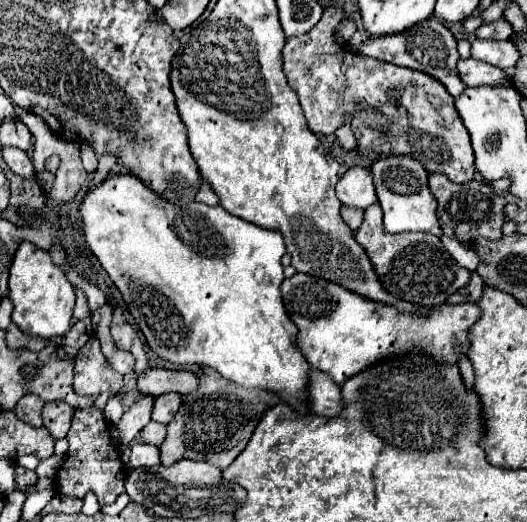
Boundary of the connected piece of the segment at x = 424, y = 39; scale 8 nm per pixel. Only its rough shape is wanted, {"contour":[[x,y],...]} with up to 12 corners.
{"contour":[[436,18],[368,38],[358,52],[440,80],[458,98],[454,34]]}

